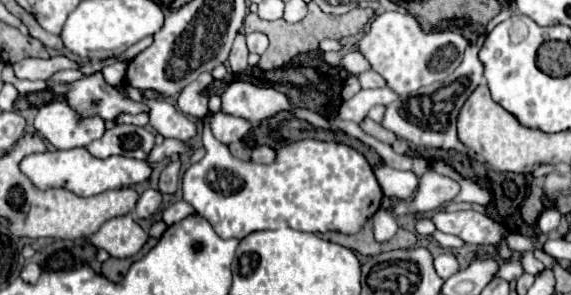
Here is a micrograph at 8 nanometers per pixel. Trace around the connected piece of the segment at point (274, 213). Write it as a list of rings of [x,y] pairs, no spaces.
[[[203,120],[203,146],[207,150],[205,158],[197,164],[191,164],[191,168],[183,176],[183,200],[189,202],[195,212],[201,214],[221,238],[241,240],[251,232],[277,230],[285,224],[293,230],[313,234],[323,234],[327,230],[341,234],[357,234],[363,224],[379,212],[383,202],[383,190],[373,174],[373,168],[369,166],[363,154],[345,144],[297,140],[287,146],[281,146],[271,164],[255,164],[235,158],[225,144],[215,140],[209,120]]]

